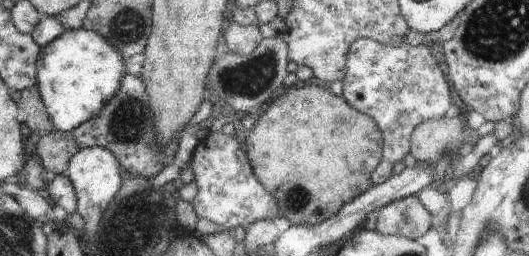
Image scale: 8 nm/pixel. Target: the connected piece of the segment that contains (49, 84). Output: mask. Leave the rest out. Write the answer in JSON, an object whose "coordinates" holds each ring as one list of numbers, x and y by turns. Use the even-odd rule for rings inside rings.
{"coordinates":[[93,29,65,31,42,47,37,61,37,88,57,131,69,131,99,116,127,74,119,49]]}

